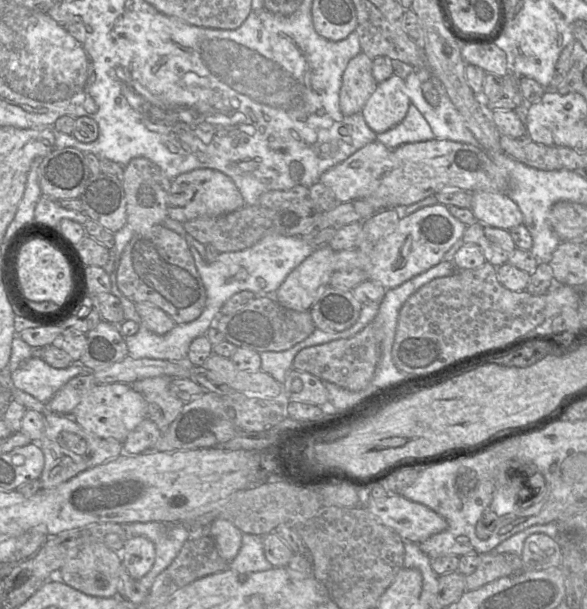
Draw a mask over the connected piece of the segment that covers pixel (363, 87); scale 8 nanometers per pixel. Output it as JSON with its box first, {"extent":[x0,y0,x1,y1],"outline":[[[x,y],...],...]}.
{"extent":[339,51,377,116],"outline":[[[362,51],[353,57],[342,76],[339,106],[345,116],[361,112],[377,82],[372,74],[373,59]]]}

